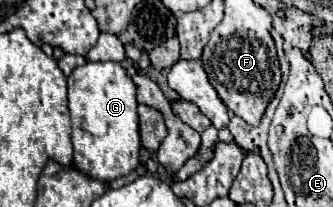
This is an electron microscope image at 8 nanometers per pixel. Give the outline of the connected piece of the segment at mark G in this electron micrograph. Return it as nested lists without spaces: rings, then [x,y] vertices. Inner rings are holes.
[[[86,62],[68,76],[68,110],[72,120],[74,164],[84,174],[110,182],[138,166],[140,134],[136,86],[118,62]]]

